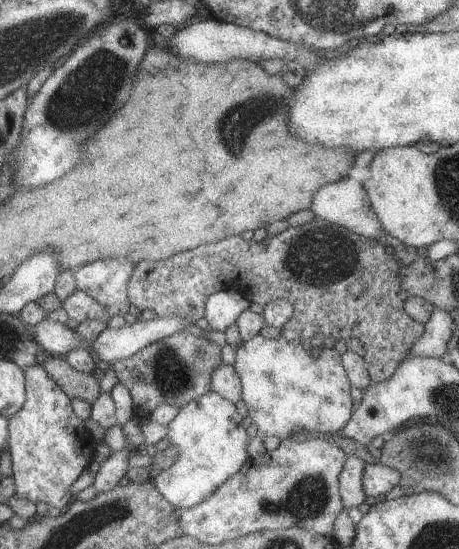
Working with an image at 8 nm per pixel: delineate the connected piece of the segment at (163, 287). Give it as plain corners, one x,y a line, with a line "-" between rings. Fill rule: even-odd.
315,217
297,227
288,227
275,235
266,235
261,241
249,241
234,235
215,243
206,243
173,254
163,261
140,261
131,270
126,292
129,304
142,310
154,310
157,317
180,317
195,323
203,317
205,300
216,291
235,288
262,308
276,299
284,299
293,308
292,316
281,328
282,336
290,342
312,338
314,334
338,339
356,339
364,347
363,363
370,385
390,378
396,367
409,354
409,348
421,337
422,323
410,318
403,309
403,300
396,293
401,288
397,274
399,262
386,254
380,242
350,232
334,223

